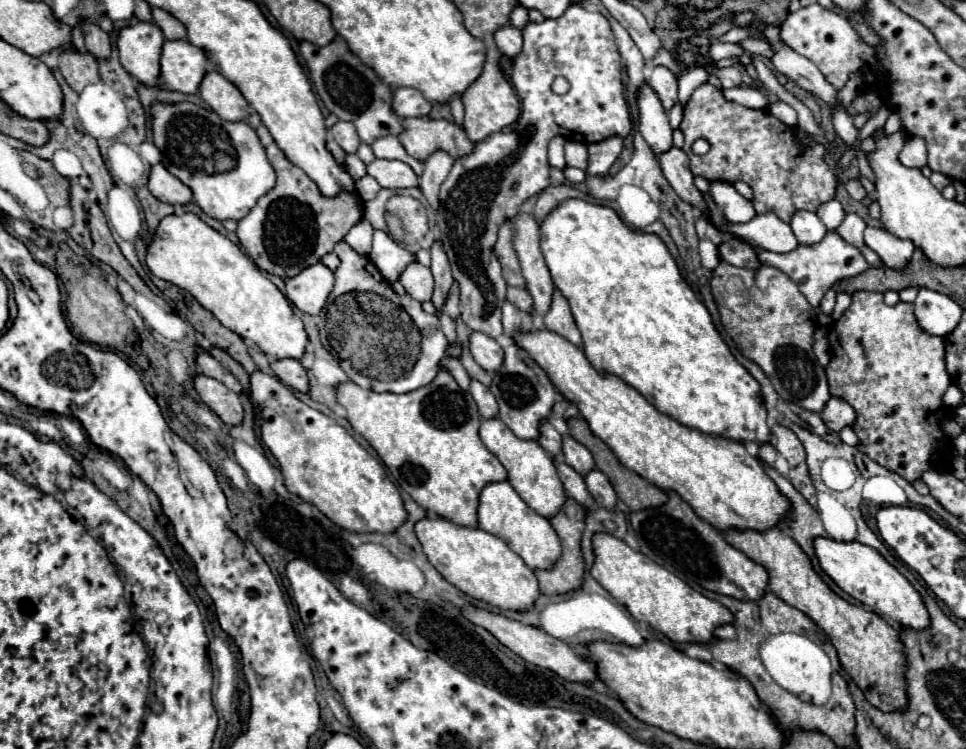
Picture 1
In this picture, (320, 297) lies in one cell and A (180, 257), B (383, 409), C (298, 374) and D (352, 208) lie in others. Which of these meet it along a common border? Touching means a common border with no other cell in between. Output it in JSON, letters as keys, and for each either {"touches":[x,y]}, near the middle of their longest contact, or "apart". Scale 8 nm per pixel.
{"A":{"touches":[288,300]},"B":"apart","C":"apart","D":{"touches":[301,270]}}

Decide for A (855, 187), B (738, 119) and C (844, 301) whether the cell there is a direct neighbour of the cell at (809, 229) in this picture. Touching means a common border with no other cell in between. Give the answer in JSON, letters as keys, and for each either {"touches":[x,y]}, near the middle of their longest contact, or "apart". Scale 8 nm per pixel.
{"A":"apart","B":{"touches":[800,209]},"C":"apart"}

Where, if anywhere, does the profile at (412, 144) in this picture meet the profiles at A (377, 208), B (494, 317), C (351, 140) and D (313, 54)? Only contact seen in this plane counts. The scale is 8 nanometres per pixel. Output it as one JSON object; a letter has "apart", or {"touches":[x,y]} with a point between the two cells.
{"A":"apart","B":{"touches":[466,153]},"C":"apart","D":{"touches":[403,128]}}

